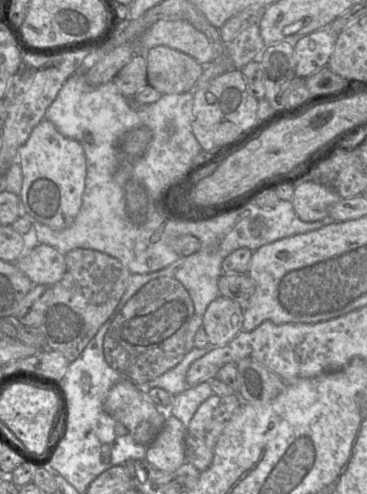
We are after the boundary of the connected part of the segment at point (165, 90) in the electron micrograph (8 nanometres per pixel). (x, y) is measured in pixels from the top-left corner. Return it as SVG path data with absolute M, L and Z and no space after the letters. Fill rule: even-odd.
M158 45L145 52L148 84L162 95L193 92L203 66L191 56Z

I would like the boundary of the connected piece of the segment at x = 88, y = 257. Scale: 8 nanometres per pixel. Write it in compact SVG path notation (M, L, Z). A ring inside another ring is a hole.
M73 249L65 254L65 259L66 272L63 278L52 286L52 297L39 329L46 338L47 349L61 352L71 363L79 357L89 341L112 315L125 293L132 273L118 259L93 249Z

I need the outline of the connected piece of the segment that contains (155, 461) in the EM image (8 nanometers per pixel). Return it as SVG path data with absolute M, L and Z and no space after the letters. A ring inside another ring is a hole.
M168 415L162 429L146 448L146 461L158 470L176 471L186 462L186 430L179 419Z

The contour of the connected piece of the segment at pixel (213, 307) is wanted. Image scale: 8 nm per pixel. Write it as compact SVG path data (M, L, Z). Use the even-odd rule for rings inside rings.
M219 295L202 315L209 345L221 347L243 330L243 309L235 301Z

